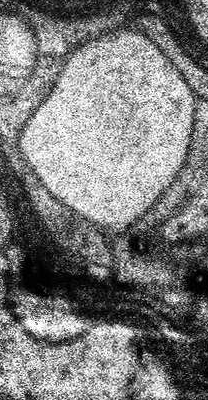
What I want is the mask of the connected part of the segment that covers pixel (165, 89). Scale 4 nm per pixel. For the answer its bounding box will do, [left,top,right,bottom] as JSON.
[18,27,191,224]

